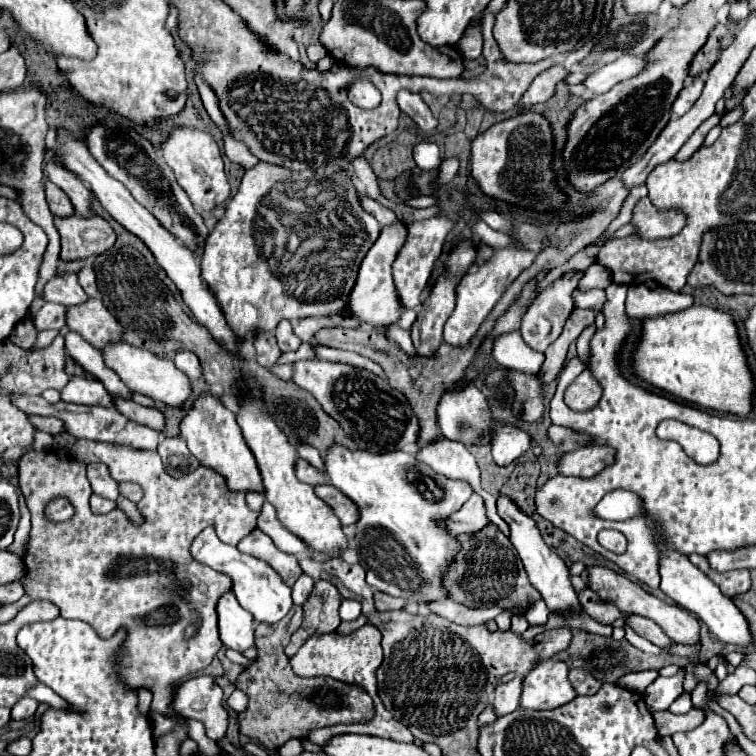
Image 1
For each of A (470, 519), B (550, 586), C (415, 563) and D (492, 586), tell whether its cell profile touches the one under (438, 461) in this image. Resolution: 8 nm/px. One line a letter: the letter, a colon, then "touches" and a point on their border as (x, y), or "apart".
A: touches (484, 505)
B: touches (502, 518)
C: touches (442, 474)
D: touches (499, 529)

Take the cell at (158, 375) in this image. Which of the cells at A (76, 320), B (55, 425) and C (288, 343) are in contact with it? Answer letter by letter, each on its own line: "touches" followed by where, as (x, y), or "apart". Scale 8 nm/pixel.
A: touches (112, 342)
B: apart
C: apart

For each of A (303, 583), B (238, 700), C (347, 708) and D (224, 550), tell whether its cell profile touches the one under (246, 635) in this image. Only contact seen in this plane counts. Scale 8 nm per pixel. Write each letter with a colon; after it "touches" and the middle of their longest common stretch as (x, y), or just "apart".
A: apart
B: apart
C: touches (254, 634)
D: touches (244, 608)

